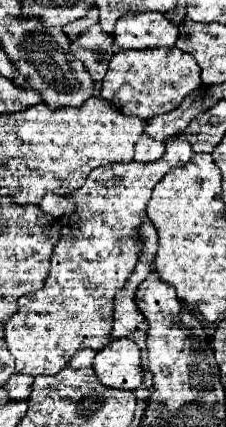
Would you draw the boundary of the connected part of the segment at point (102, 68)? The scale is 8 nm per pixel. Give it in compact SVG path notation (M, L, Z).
M96 24L94 28L90 28L90 32L84 32L78 40L74 40L70 44L76 52L74 56L78 56L78 60L84 62L84 66L90 72L90 76L94 78L94 82L104 80L108 62L114 56L112 42L114 42L114 38L106 36L106 32L102 32L100 24Z

